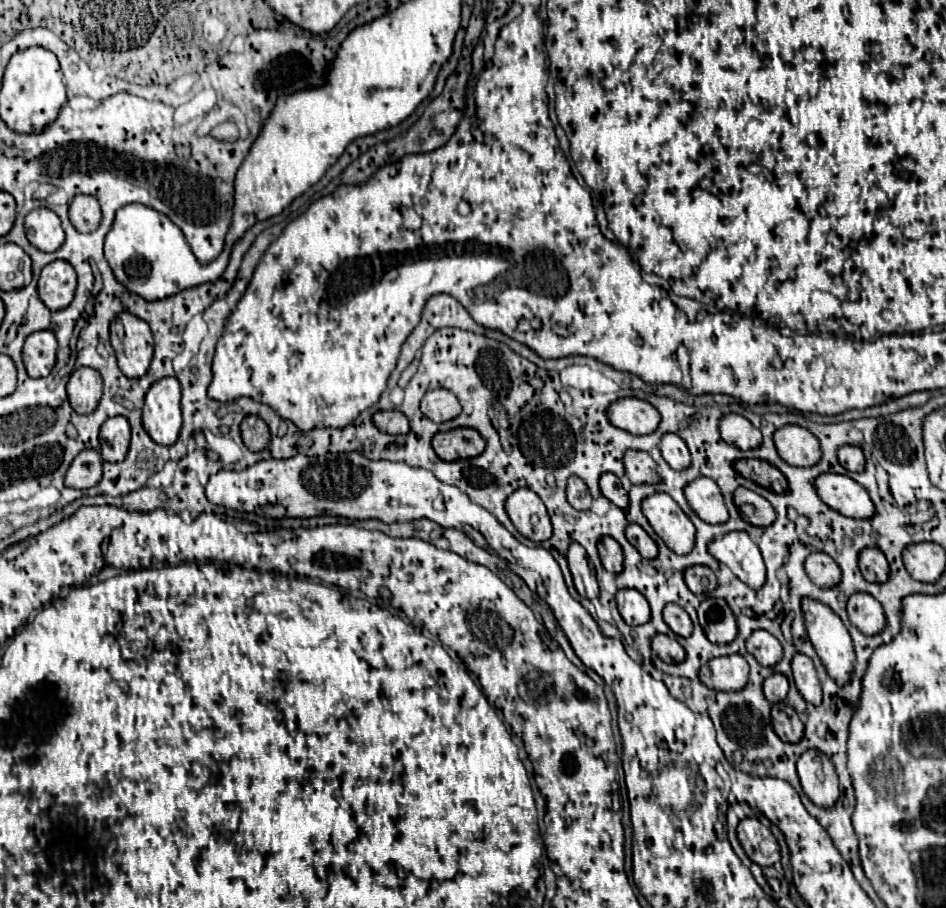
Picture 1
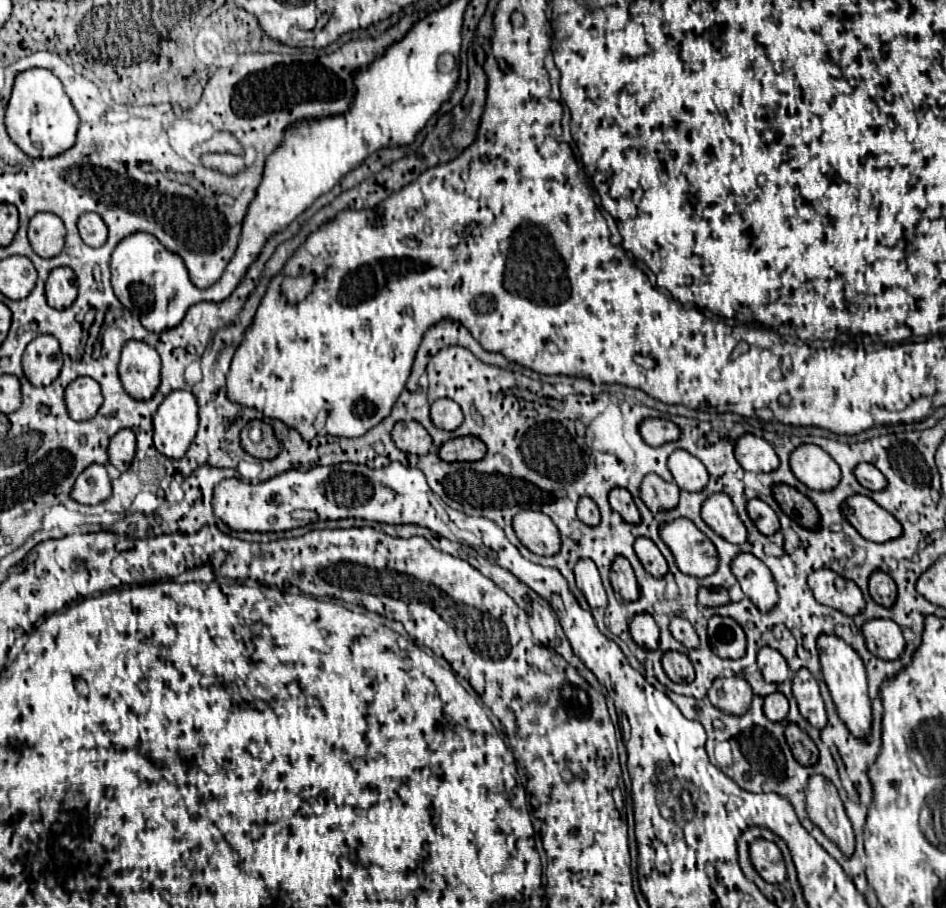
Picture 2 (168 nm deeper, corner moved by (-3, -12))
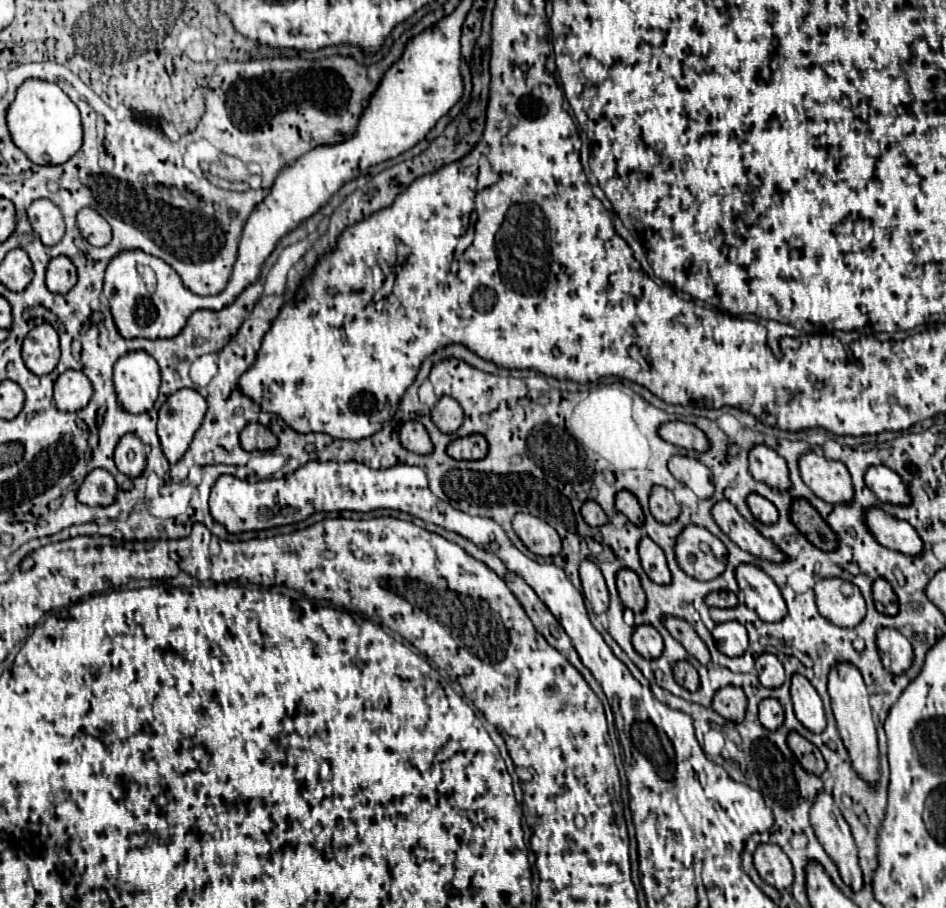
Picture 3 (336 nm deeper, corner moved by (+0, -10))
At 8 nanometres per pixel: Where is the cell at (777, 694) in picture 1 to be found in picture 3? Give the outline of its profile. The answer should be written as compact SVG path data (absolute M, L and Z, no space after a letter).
M766 698L758 706L758 718L766 730L778 730L784 724L784 708L776 698Z

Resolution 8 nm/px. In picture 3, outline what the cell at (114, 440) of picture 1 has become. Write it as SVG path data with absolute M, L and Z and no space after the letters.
M126 434L116 446L114 460L116 460L116 466L122 474L126 474L130 478L140 476L146 470L144 444L134 434Z

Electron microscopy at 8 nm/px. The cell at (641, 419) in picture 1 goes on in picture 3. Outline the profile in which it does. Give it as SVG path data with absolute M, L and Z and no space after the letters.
M666 422L660 428L660 436L680 448L686 450L696 450L696 452L706 452L710 448L710 442L706 438L706 434L694 426L694 424L686 424L686 422Z

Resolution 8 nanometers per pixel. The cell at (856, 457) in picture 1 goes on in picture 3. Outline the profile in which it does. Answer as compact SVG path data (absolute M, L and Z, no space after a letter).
M870 466L866 472L866 486L876 494L880 502L908 506L912 502L910 486L900 474L888 466Z

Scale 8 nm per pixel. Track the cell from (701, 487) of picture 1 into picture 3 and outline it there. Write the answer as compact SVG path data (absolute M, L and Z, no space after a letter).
M716 502L716 506L712 508L712 516L722 532L742 550L768 562L786 562L786 554L770 538L764 538L750 522L746 522L730 502Z

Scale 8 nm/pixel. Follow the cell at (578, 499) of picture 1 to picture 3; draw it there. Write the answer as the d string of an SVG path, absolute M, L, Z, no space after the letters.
M584 502L582 516L584 516L586 524L590 524L590 526L604 526L608 522L606 512L596 502Z

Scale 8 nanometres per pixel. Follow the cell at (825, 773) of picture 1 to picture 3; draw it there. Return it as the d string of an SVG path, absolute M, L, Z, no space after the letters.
M820 792L812 810L810 810L810 824L814 834L832 862L838 866L838 872L846 886L854 892L862 888L862 870L858 866L858 852L850 828L836 808L830 792Z

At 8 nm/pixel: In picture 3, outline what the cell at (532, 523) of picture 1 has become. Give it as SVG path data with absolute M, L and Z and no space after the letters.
M516 514L512 526L524 546L538 556L556 556L562 548L556 530L532 514Z

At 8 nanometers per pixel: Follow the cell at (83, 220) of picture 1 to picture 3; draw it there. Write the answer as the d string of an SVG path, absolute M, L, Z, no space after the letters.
M82 208L78 212L76 224L82 232L82 236L92 244L92 246L106 246L112 238L110 224L94 210L94 208Z

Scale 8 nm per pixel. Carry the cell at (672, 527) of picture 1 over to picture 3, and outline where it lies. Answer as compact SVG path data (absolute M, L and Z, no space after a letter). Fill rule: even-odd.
M686 526L676 540L678 566L696 580L714 580L726 568L726 546L706 528ZM702 544L706 550L702 550Z

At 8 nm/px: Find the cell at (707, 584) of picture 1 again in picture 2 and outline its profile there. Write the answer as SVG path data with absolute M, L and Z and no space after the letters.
M699 588L697 602L699 606L721 606L729 602L729 594L725 588Z

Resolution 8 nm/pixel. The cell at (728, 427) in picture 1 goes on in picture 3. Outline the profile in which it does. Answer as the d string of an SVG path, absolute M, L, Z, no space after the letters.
M754 446L750 452L750 474L780 492L790 490L790 472L786 460L768 446Z

